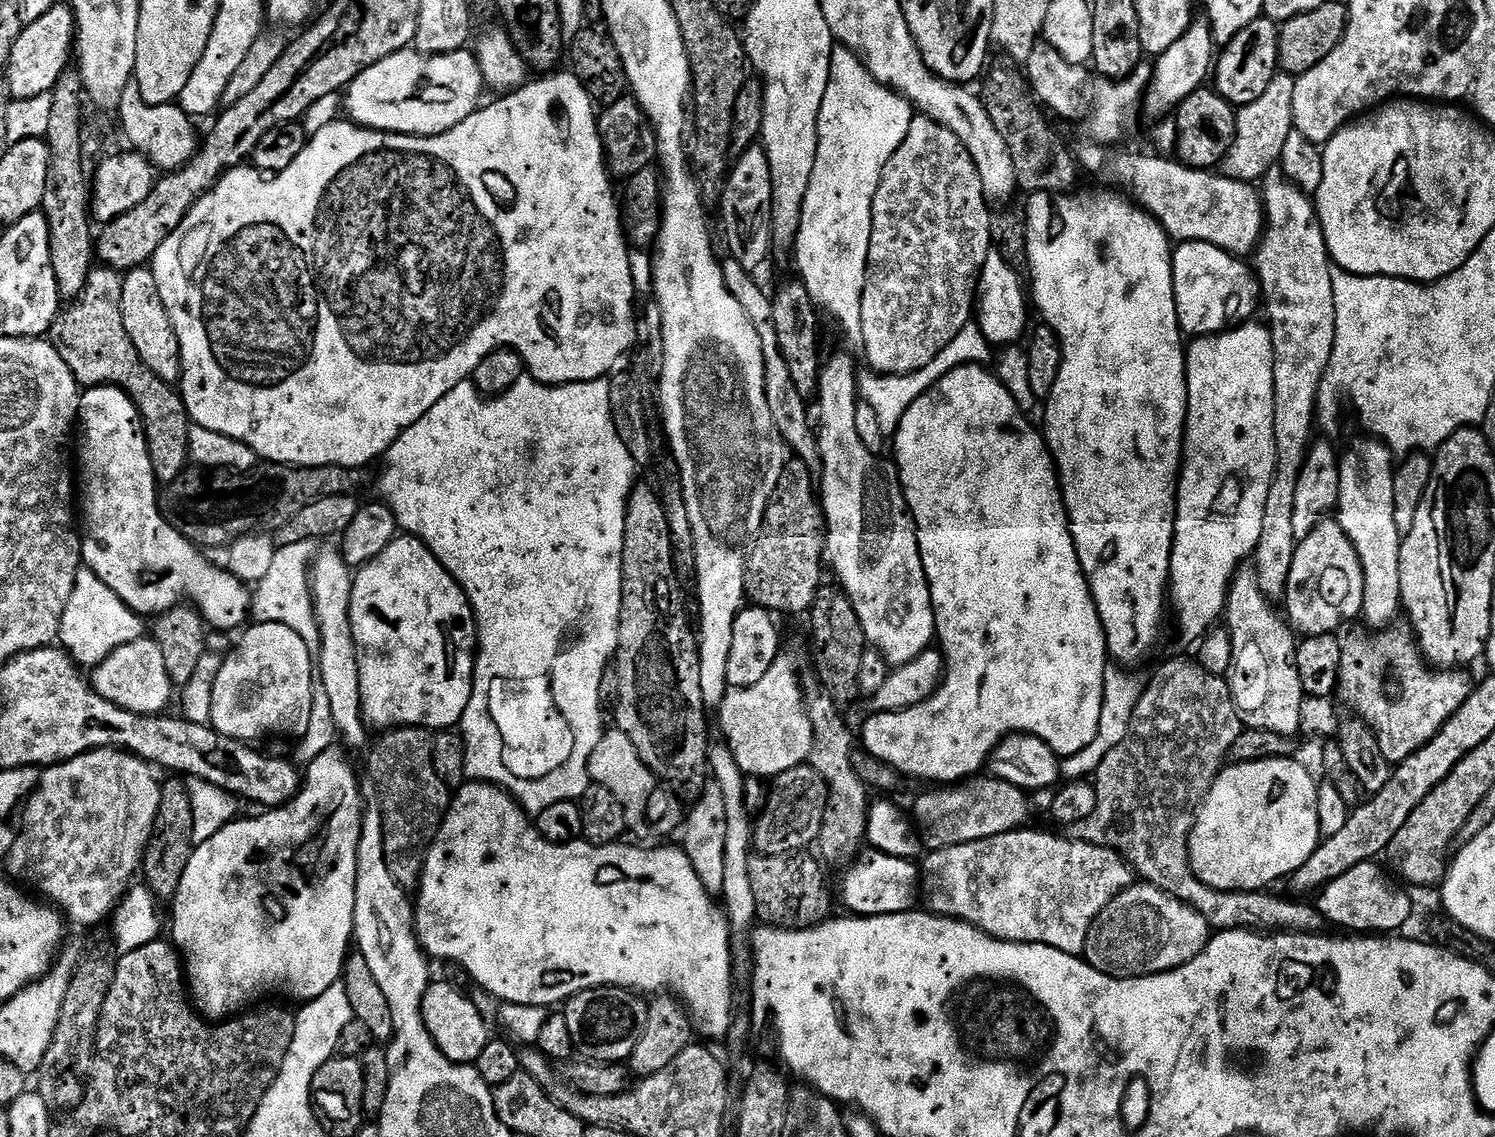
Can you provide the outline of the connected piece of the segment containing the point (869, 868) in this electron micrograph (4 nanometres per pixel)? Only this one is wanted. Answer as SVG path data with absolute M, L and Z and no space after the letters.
M872 850L859 857L846 871L842 884L845 904L854 912L869 916L889 916L911 911L920 894L920 868L915 861L890 857Z

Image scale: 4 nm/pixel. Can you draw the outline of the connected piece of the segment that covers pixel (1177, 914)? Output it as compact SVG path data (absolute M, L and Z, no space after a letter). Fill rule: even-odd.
M1136 882L1131 888L1108 902L1092 925L1088 942L1084 948L1083 959L1091 968L1106 972L1113 978L1131 978L1134 976L1157 976L1160 972L1172 972L1181 968L1200 954L1212 937L1212 929L1202 914L1188 904L1165 895L1156 885Z

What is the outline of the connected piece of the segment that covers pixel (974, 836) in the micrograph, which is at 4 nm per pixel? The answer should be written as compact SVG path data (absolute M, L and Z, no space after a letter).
M978 776L951 788L938 788L914 804L914 817L927 851L964 845L1021 829L1028 818L1027 793L993 776Z

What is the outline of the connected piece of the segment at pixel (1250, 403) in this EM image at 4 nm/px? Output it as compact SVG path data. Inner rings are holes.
M1237 323L1215 335L1193 339L1184 357L1188 416L1184 420L1182 463L1176 482L1176 521L1168 582L1171 611L1176 611L1180 632L1188 640L1199 641L1207 636L1215 625L1212 623L1223 617L1233 579L1247 561L1244 559L1255 553L1258 538L1262 538L1266 498L1276 473L1274 346L1271 331L1263 323L1256 323Z

